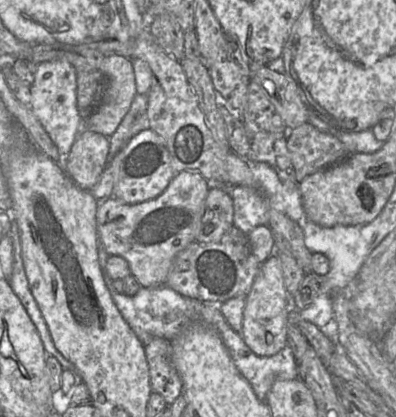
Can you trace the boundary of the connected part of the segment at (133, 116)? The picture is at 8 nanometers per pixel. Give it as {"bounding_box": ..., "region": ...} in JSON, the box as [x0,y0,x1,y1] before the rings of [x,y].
{"bounding_box":[107,94,149,164],"region":[[[136,94],[129,111],[109,138],[110,149],[107,164],[137,133],[149,127],[147,118],[147,95]]]}

